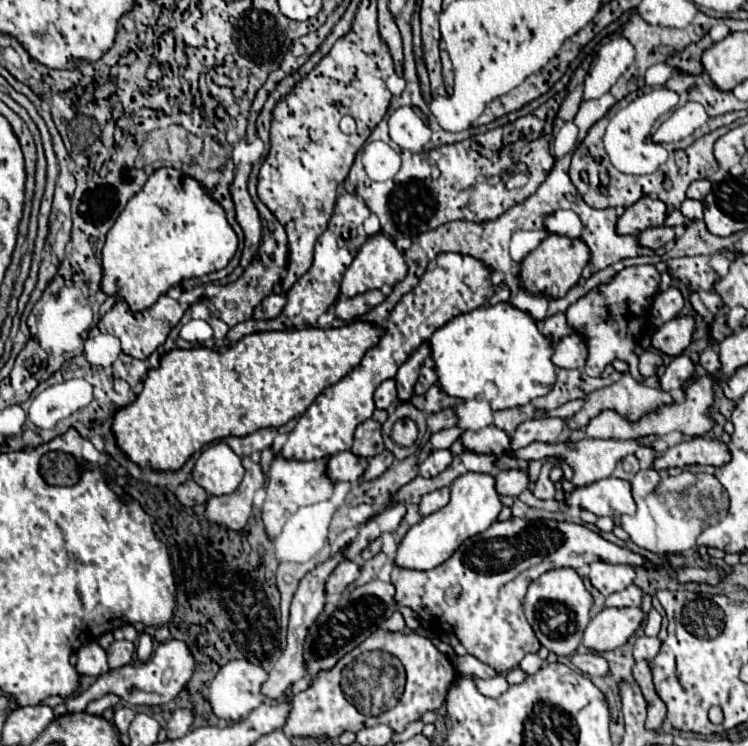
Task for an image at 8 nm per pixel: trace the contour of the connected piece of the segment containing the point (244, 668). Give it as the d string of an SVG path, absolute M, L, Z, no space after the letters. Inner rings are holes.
M229 660L227 664L223 664L209 686L209 702L215 716L225 720L247 718L251 710L255 710L265 702L265 696L261 694L261 684L265 680L267 680L267 672L261 666L251 664L249 660Z

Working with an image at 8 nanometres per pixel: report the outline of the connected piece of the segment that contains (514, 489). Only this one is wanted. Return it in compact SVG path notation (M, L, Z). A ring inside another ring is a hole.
M501 470L495 474L499 494L519 496L529 486L529 474L525 470Z

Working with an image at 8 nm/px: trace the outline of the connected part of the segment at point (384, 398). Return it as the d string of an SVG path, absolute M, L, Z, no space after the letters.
M385 380L373 394L375 406L381 410L389 410L395 400L397 400L397 390L395 390L395 380Z

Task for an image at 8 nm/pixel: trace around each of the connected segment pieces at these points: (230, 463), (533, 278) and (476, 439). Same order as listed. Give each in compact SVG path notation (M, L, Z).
M215 442L201 452L191 474L207 494L215 496L231 494L231 490L239 486L245 470L241 466L241 458L225 442Z
M549 234L521 262L523 286L529 292L543 292L549 298L561 298L569 292L569 288L573 288L579 282L581 272L583 272L585 264L589 262L589 258L591 258L589 248L581 238L567 238L567 236L559 236L559 234Z
M487 426L477 432L465 432L463 434L465 448L477 452L477 454L505 454L511 446L511 438L499 430L497 426Z

